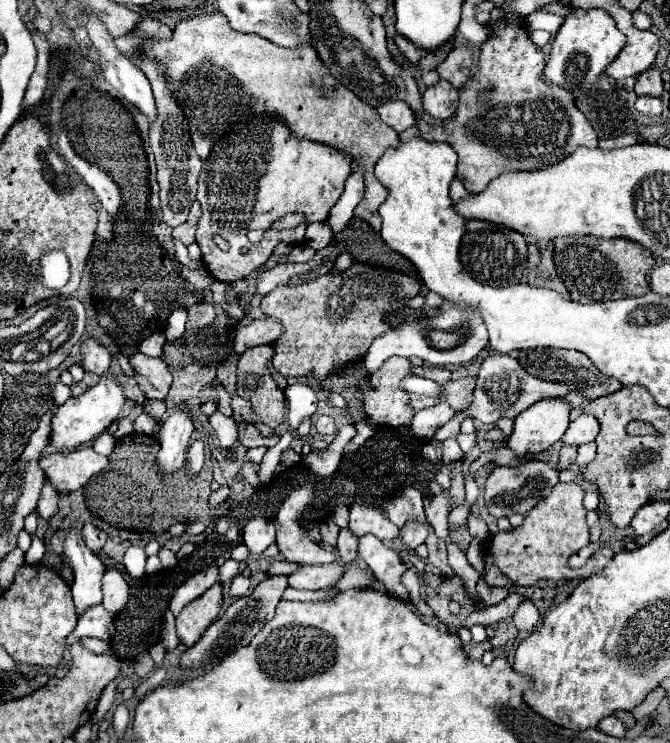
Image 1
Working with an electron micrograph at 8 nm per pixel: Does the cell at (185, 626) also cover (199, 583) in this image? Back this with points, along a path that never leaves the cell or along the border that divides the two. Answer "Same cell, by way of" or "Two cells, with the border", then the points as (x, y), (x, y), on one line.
Two cells, with the border (175, 618), (190, 602), (205, 594), (206, 590), (209, 590), (214, 584), (219, 583)

